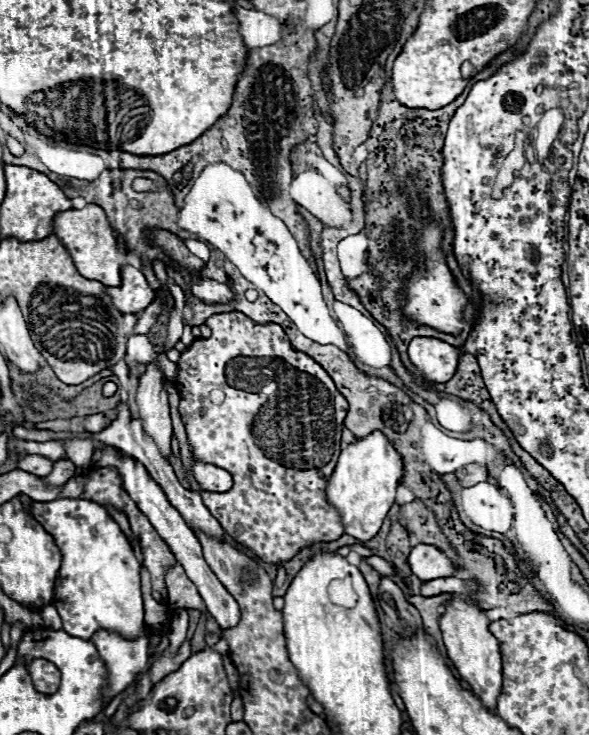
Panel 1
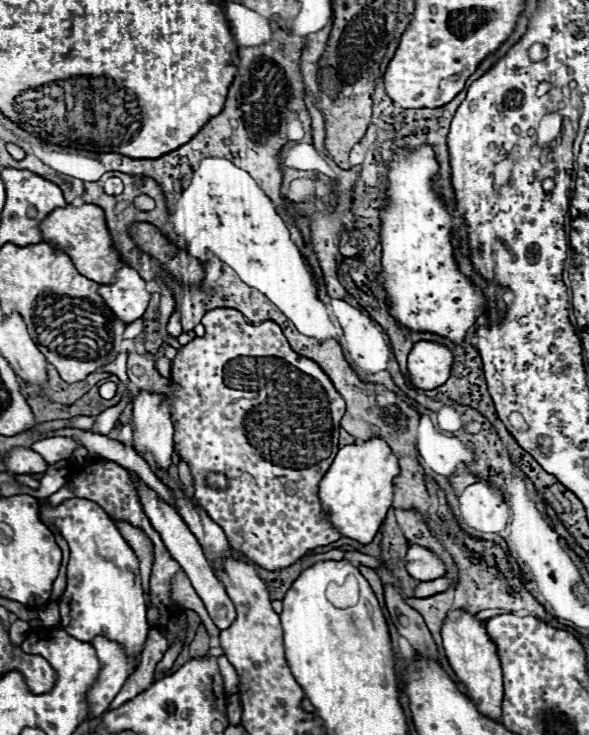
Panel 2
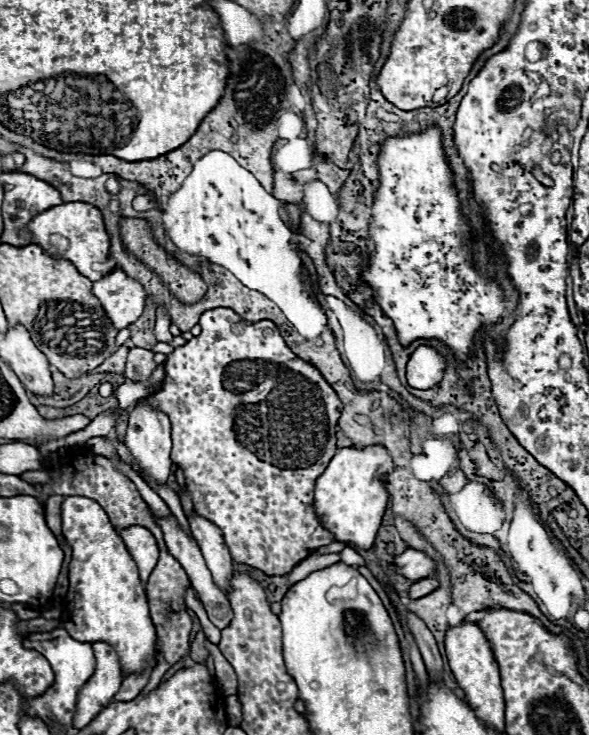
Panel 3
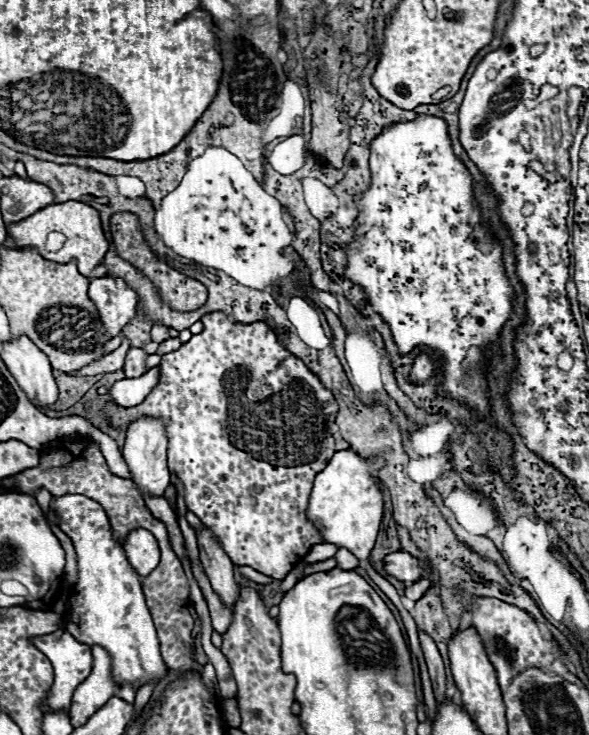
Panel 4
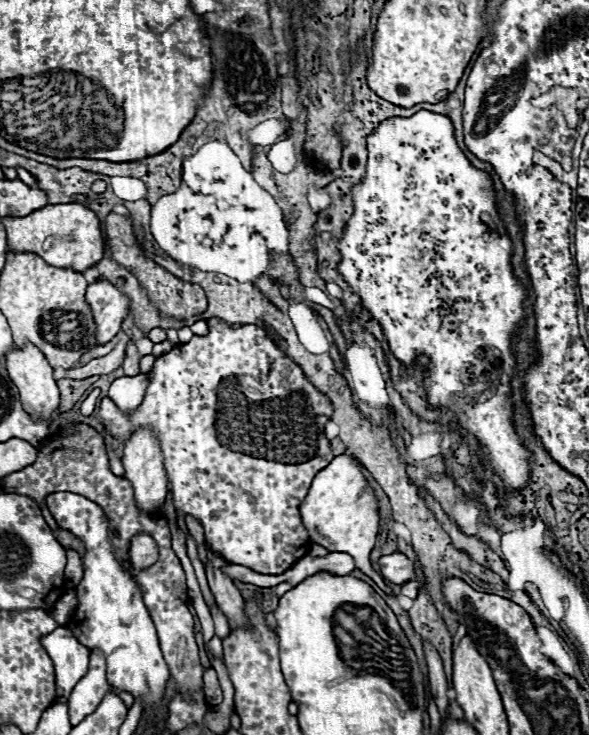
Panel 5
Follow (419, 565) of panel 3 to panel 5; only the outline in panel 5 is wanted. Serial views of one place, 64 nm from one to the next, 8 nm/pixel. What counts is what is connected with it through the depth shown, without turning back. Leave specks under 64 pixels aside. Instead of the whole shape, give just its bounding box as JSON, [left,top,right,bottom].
[378,552,414,584]

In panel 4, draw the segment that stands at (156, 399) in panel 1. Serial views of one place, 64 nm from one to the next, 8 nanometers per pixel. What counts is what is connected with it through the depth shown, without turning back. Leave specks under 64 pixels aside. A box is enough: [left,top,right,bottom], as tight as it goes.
[122,418,170,496]

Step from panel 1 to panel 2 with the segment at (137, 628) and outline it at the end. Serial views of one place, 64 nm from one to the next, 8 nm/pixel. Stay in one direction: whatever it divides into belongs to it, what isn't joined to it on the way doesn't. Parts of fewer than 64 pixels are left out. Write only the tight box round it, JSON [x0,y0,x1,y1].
[40,498,152,660]

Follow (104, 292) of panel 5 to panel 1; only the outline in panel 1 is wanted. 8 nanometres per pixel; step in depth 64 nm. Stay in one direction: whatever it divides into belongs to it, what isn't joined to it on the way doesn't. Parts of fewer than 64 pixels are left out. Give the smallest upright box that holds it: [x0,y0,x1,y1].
[106,264,154,314]

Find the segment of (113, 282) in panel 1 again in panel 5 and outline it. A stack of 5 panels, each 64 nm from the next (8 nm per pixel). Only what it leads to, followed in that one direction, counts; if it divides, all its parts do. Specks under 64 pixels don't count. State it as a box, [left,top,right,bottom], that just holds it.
[2,204,104,272]

